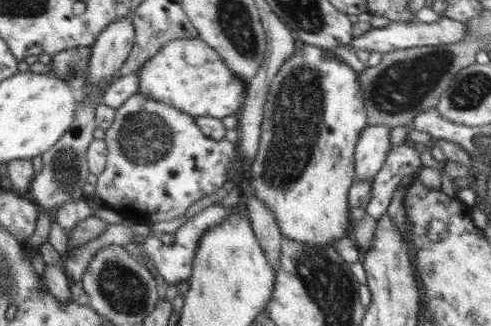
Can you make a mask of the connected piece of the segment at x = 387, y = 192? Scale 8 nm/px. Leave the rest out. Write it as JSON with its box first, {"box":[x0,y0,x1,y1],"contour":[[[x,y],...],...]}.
{"box":[366,141,422,221],"contour":[[[410,141],[390,146],[385,164],[370,183],[373,194],[366,208],[367,215],[378,221],[387,212],[401,180],[417,175],[422,169],[420,154],[421,147]]]}

